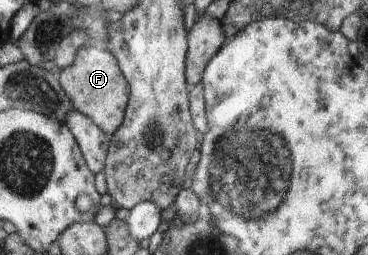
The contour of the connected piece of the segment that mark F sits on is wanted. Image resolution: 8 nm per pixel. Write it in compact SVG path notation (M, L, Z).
M90 42L78 51L78 57L69 68L58 72L63 90L71 98L75 110L94 120L108 134L114 134L122 124L124 110L129 102L130 88L118 67L116 58L107 50L98 50Z

